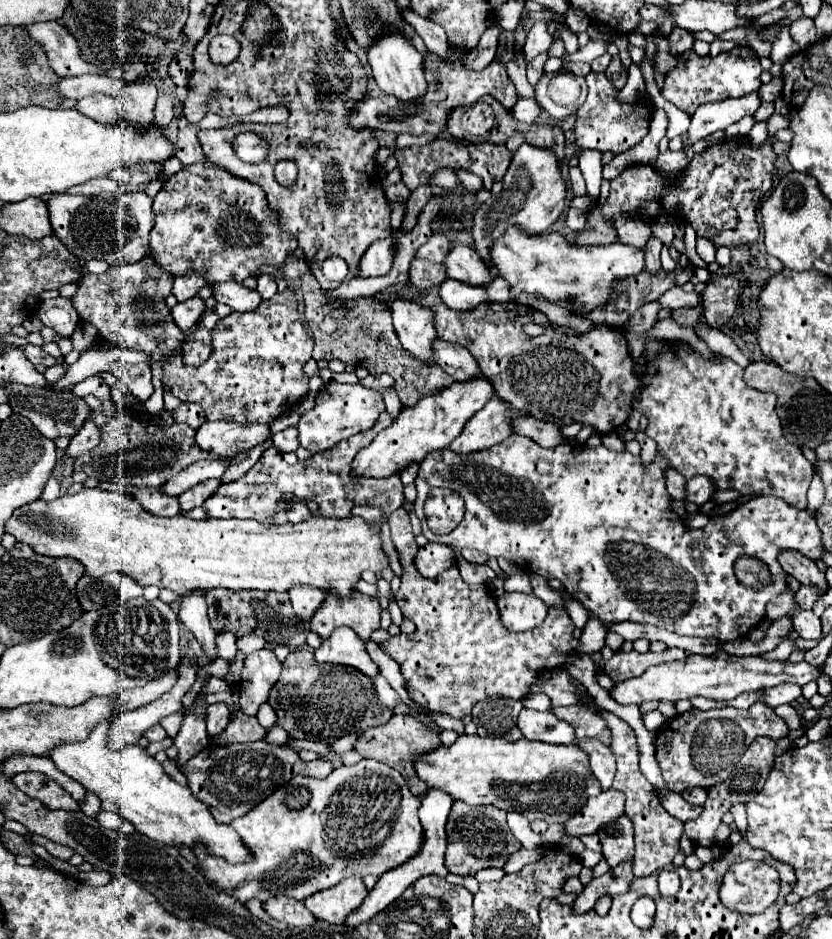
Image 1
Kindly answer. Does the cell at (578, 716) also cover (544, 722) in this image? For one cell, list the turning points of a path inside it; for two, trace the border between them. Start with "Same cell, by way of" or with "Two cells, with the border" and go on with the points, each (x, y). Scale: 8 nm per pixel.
Two cells, with the border (551, 710), (554, 712), (554, 715), (558, 717), (558, 719), (564, 720), (566, 721), (566, 723), (569, 723), (571, 725), (573, 739)

